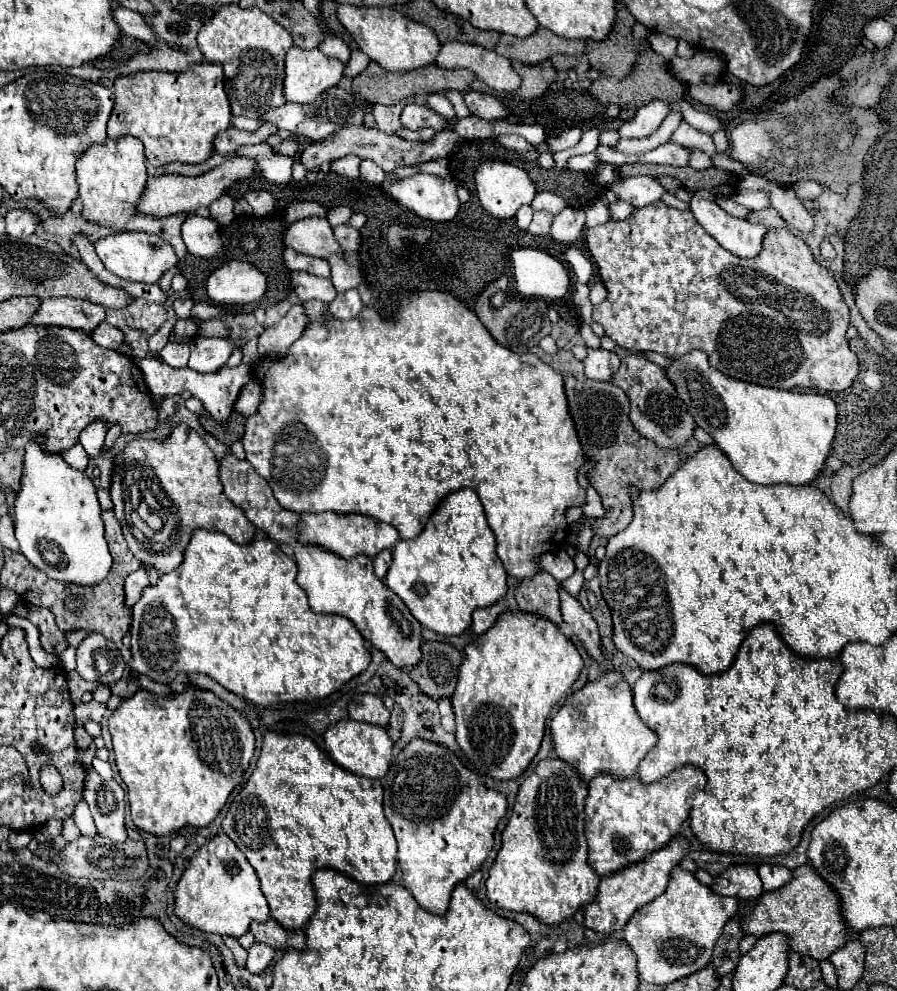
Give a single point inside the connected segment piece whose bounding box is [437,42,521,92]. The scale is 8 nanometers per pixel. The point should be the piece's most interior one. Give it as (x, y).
(495, 70)

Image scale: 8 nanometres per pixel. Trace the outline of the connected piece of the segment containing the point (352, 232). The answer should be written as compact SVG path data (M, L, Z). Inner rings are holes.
M345 224L343 226L337 226L335 228L335 238L337 238L343 254L351 254L351 252L357 252L359 250L361 240L359 240L359 232L355 228L345 226Z

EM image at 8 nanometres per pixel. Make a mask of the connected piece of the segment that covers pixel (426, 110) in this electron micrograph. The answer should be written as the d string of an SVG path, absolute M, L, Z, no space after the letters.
M411 102L405 106L405 110L401 114L401 126L409 128L409 130L419 130L419 128L431 126L439 132L447 124L449 124L449 120L445 116L437 114L435 110L431 110L425 102Z

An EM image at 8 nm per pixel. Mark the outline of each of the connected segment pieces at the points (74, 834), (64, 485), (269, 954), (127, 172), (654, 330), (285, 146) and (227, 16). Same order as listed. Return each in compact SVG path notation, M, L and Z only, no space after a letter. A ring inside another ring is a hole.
M70 815L67 819L64 820L64 826L61 835L64 837L66 842L71 842L80 835L80 832L72 818L73 815Z
M35 438L27 446L21 490L15 500L15 536L21 552L53 580L79 586L99 584L111 570L111 554L103 538L97 490L89 476L67 466L61 454L45 454L43 444L43 438ZM61 554L65 554L65 562L61 562Z
M253 944L251 948L249 948L249 958L247 958L247 970L251 972L251 974L261 974L269 964L271 964L271 960L273 960L273 948L271 946L267 946L267 944Z
M121 138L121 140L107 140L105 144L91 146L77 162L77 184L79 184L79 198L83 200L83 218L107 226L115 232L131 232L131 230L141 230L149 234L161 234L167 242L173 244L177 256L179 256L179 266L173 268L167 276L161 278L161 288L171 292L171 278L179 272L187 248L181 238L181 222L187 218L187 212L171 214L167 218L155 218L149 214L137 212L137 202L145 192L147 186L147 168L145 168L145 154L143 154L143 144L137 138Z
M655 202L655 204L643 206L643 208L637 208L633 212L633 216L629 216L627 220L611 220L603 226L587 228L585 244L587 244L591 258L599 266L599 274L603 278L605 288L609 290L605 302L601 302L599 306L593 306L593 320L605 328L605 336L609 336L617 346L621 346L625 350L659 352L659 354L667 354L667 356L683 356L691 350L703 350L703 352L707 352L709 364L715 370L719 370L731 378L743 380L743 382L771 386L771 388L783 388L783 390L791 390L795 386L815 388L821 392L845 390L851 386L851 382L855 380L855 376L859 372L859 360L849 350L849 344L845 338L845 332L849 328L849 308L843 302L843 296L833 280L833 274L825 266L817 264L809 246L801 238L791 234L789 230L767 232L767 236L763 240L763 252L757 258L737 258L731 252L727 252L725 248L721 248L715 242L715 238L711 238L703 230L703 226L699 226L699 222L695 222L695 216L691 214L691 210L677 210L673 206L667 206L665 202Z
M295 138L281 140L279 144L271 146L271 150L273 150L275 154L281 154L281 156L291 156L291 158L295 158L297 154L301 154L301 146L299 146L299 142L297 142Z
M223 6L209 24L205 24L199 32L199 50L203 52L207 62L221 64L225 72L225 92L231 102L233 116L247 116L247 118L261 118L271 108L285 104L283 98L283 70L285 70L285 52L293 46L291 34L277 24L271 16L263 14L257 8L239 8L239 6Z

